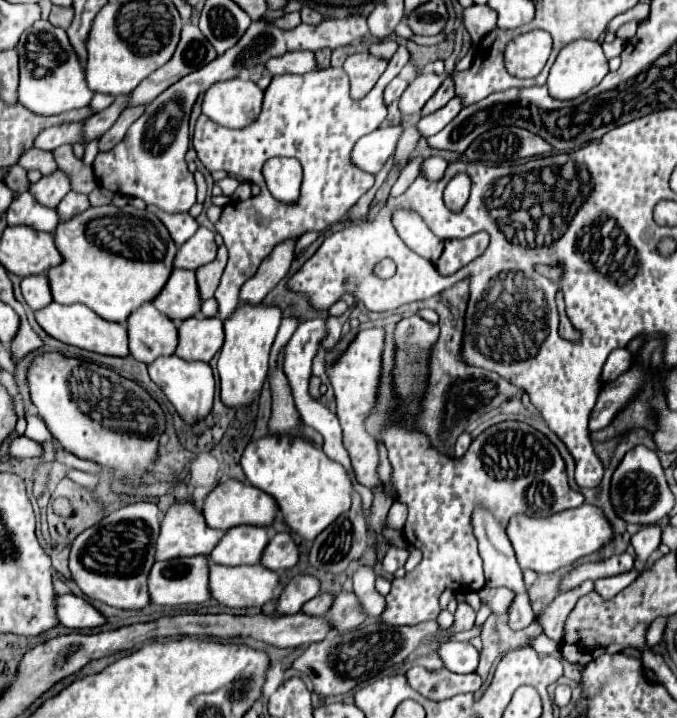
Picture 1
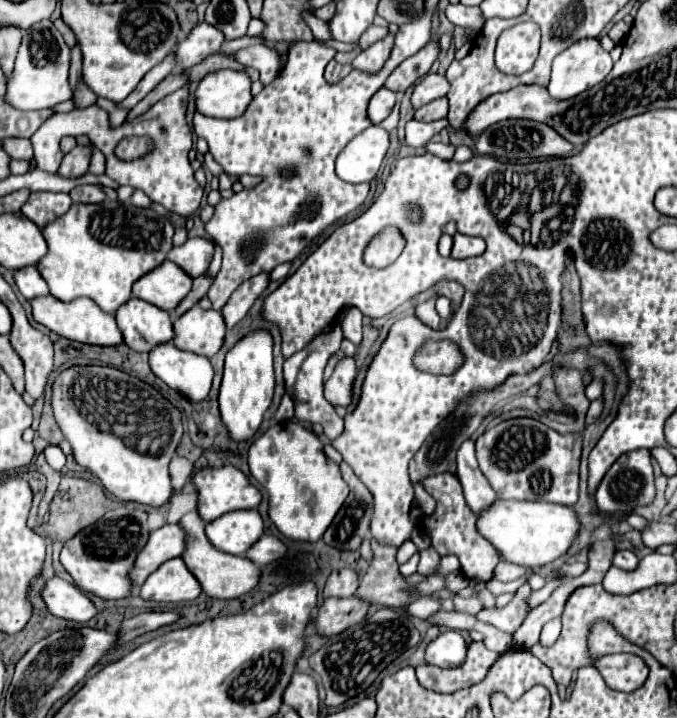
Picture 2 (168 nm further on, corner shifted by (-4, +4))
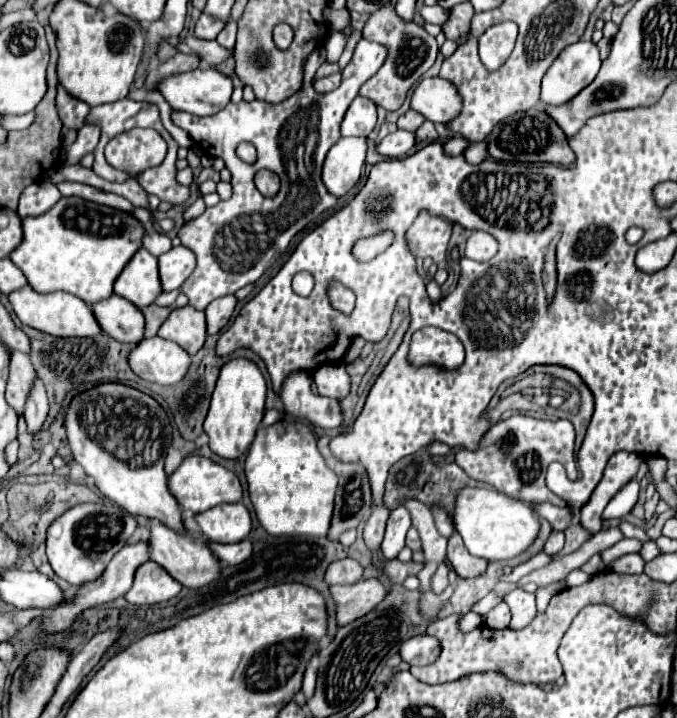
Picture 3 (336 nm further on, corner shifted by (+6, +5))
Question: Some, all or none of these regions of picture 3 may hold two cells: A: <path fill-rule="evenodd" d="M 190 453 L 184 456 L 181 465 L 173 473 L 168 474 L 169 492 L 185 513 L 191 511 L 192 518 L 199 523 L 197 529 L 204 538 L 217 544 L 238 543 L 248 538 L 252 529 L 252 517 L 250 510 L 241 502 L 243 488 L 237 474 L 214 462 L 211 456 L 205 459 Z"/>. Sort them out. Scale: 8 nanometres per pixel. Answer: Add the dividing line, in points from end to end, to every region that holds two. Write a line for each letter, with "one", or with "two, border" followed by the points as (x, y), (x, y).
A: two, border (240, 501), (217, 504), (192, 515)

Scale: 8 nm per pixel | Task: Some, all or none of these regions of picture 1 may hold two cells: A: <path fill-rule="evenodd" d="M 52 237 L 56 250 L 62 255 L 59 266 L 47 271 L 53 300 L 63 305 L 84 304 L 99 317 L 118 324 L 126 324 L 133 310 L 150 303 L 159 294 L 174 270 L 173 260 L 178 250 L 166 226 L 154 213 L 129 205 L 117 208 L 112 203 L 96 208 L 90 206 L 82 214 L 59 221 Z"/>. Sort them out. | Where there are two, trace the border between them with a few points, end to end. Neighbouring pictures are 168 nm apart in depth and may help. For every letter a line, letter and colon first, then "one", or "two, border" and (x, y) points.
A: one

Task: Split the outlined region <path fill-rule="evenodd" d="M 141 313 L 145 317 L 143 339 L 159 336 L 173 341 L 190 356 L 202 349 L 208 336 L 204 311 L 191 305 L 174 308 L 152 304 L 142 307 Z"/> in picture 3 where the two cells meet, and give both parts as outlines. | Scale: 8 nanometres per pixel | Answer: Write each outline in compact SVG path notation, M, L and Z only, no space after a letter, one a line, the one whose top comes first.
M155 304L147 305L147 307L142 307L141 313L145 317L145 332L143 334L143 339L150 339L153 336L157 336L159 326L163 324L168 313L172 311L171 306L158 306Z
M191 305L173 307L159 326L157 336L173 341L190 356L197 354L208 336L204 311L194 309Z

